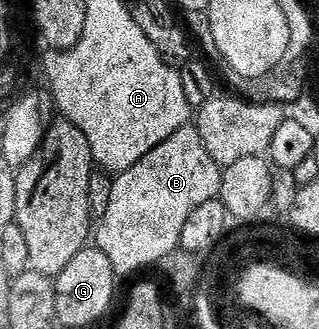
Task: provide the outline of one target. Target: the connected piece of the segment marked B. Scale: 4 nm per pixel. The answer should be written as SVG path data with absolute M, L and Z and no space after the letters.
M196 125L184 126L179 128L179 132L162 138L159 148L146 149L134 162L137 163L130 170L123 171L114 180L113 187L109 190L105 215L101 218L101 227L98 230L96 227L95 230L96 249L102 250L107 260L111 260L111 268L117 276L133 274L144 266L156 267L163 256L180 247L187 216L191 216L191 212L195 212L199 204L212 202L221 193L222 167L211 160L207 148L203 148L203 140Z

